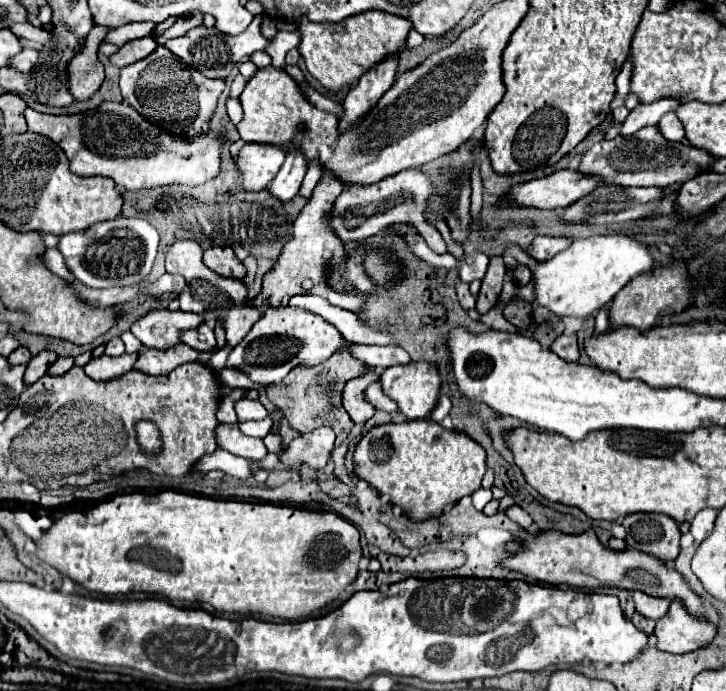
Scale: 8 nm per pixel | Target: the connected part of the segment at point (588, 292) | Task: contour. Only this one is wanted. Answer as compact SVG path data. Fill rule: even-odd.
M623 233L617 235L595 235L577 239L565 251L545 261L535 261L523 253L515 244L505 247L505 254L512 256L521 265L531 269L535 305L545 307L557 317L587 317L605 307L635 275L653 269L655 261L649 249L633 237Z

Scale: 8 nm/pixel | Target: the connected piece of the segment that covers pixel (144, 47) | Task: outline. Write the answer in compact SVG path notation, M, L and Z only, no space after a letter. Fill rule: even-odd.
M141 37L141 39L135 39L135 41L129 41L125 43L115 55L111 55L111 63L117 65L117 67L127 67L135 61L141 61L145 59L147 55L151 55L153 51L157 49L157 43L151 39L151 37Z

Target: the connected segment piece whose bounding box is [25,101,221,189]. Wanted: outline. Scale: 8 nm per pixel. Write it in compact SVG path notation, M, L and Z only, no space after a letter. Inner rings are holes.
M101 103L99 109L81 115L43 115L33 109L25 109L27 127L33 133L49 137L57 143L67 159L69 169L75 175L103 175L111 177L121 189L149 189L165 185L195 187L211 181L219 173L219 145L221 139L205 133L193 143L175 139L163 129L145 121L131 105Z

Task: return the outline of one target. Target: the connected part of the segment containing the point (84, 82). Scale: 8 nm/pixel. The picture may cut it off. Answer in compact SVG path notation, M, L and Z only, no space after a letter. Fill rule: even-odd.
M95 25L87 35L83 49L69 63L69 91L75 95L77 101L91 99L105 79L103 65L97 59L97 49L105 39L107 31L109 29Z

